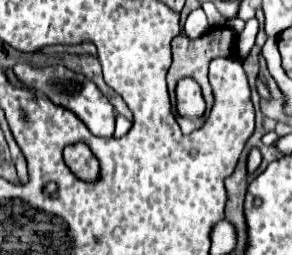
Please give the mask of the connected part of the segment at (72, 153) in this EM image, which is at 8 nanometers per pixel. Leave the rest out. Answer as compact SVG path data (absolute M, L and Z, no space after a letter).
M71 144L63 150L63 160L79 180L99 180L99 160L85 144Z

